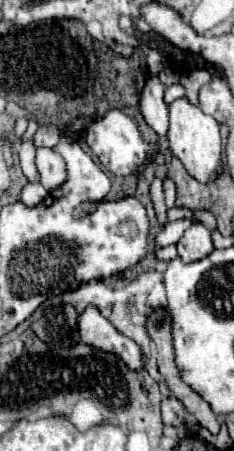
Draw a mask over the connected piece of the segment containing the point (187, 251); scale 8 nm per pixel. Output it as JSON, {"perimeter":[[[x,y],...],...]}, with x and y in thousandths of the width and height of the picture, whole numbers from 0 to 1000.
{"perimeter":[[[825,494],[782,517],[782,525],[765,530],[756,557],[765,557],[765,570],[791,583],[816,583],[816,579],[842,579],[842,574],[885,570],[910,557],[902,512],[876,499],[859,499],[859,494]]]}

